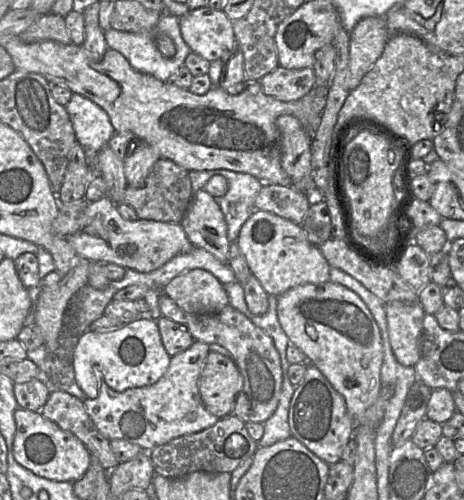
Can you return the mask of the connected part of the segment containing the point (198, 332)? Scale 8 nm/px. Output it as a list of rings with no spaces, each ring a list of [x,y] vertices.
[[[162,293],[159,308],[163,317],[186,326],[195,341],[218,344],[230,353],[243,377],[243,387],[233,408],[234,416],[246,424],[264,423],[273,415],[282,390],[282,369],[280,355],[270,336],[231,305],[218,314],[196,315],[184,311]]]

